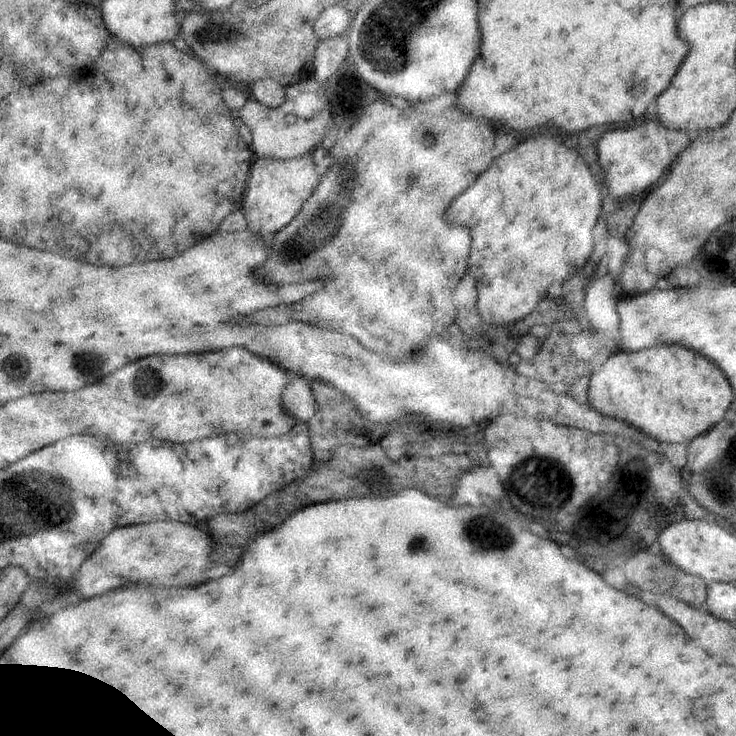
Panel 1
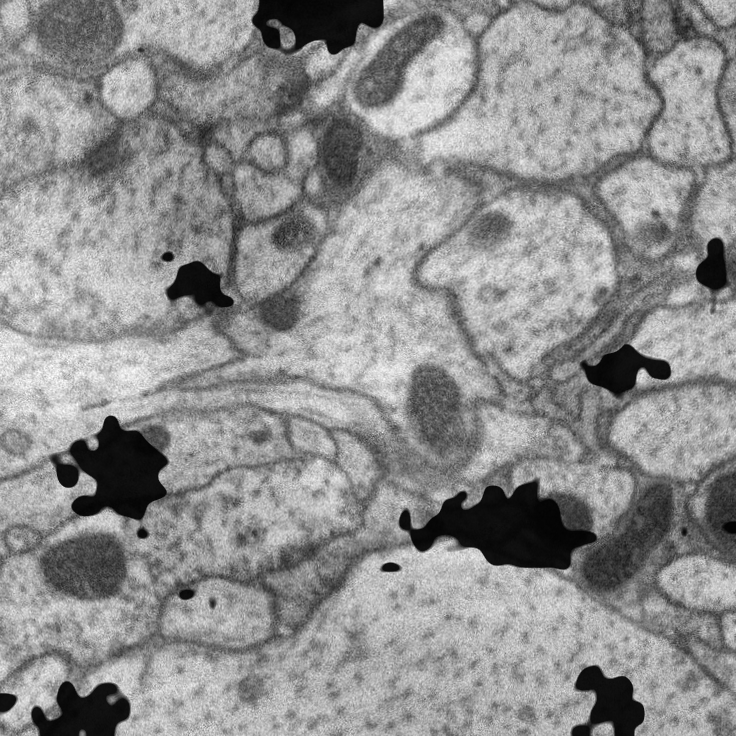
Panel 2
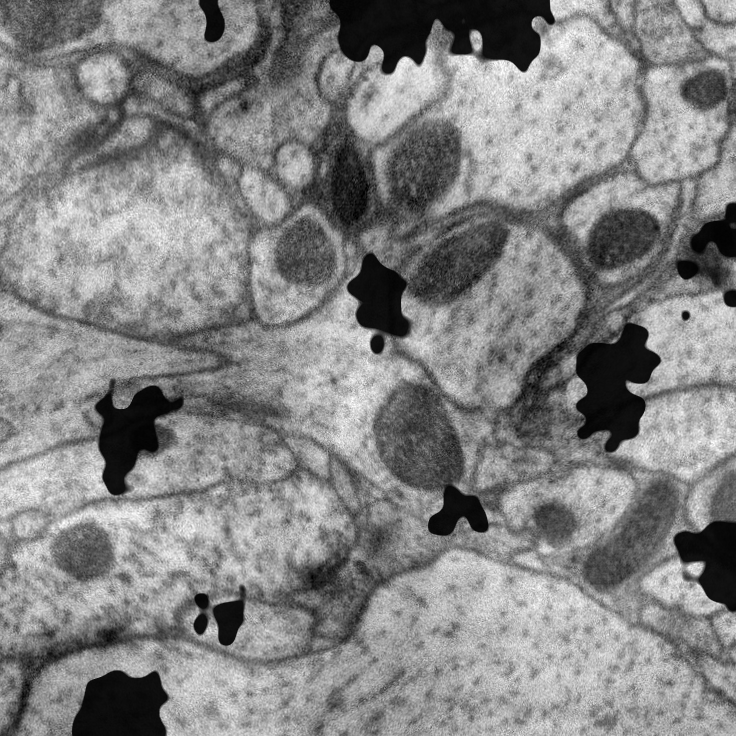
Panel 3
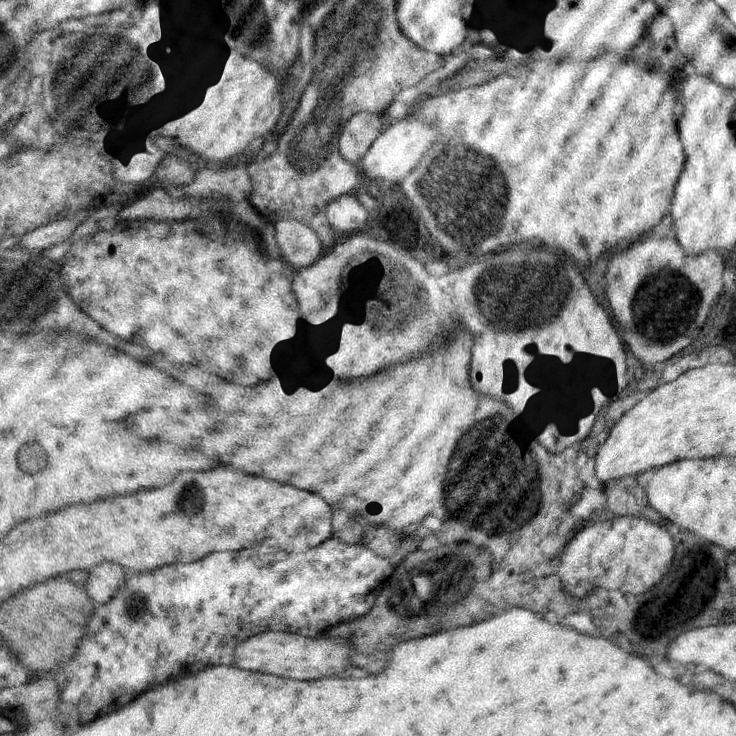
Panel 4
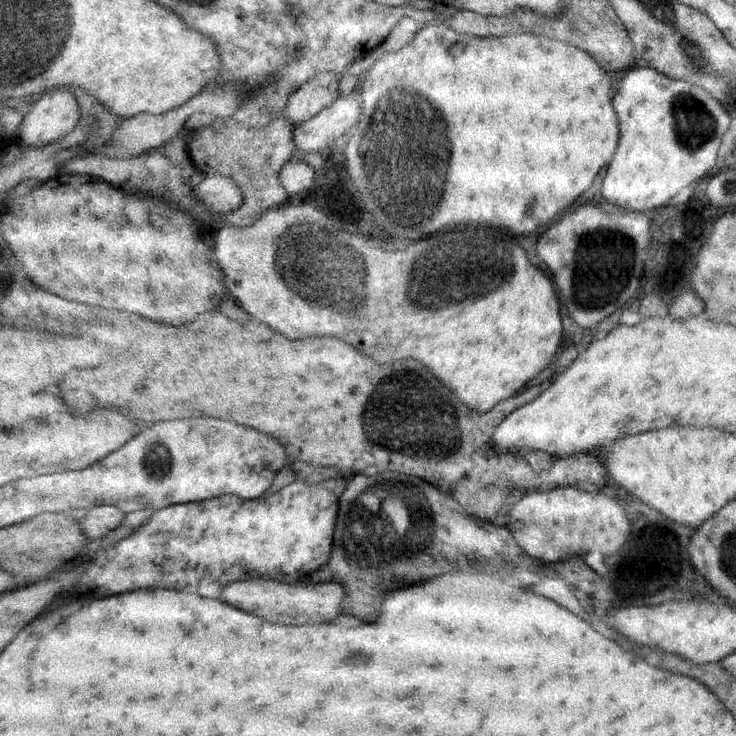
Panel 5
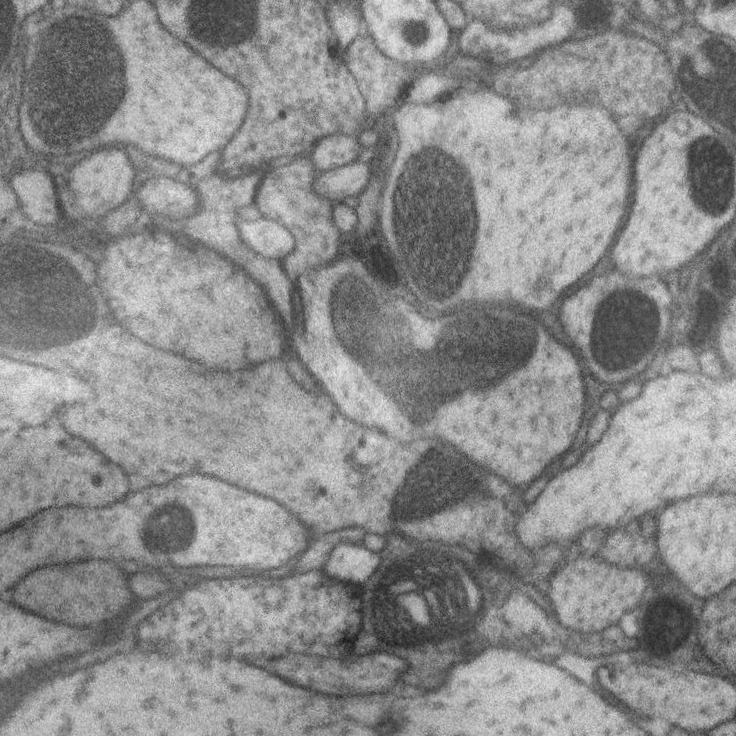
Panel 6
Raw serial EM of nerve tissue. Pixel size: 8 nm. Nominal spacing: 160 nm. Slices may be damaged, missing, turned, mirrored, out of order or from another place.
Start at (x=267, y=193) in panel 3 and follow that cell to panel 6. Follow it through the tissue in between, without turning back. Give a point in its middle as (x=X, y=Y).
(x=271, y=240)

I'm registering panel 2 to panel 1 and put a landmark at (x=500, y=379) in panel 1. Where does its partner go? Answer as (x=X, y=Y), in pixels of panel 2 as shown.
(x=523, y=411)

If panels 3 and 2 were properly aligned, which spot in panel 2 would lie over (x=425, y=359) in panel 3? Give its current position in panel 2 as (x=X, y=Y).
(x=443, y=335)

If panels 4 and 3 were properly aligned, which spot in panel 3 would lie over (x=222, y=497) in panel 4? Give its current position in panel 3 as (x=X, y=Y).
(x=178, y=440)

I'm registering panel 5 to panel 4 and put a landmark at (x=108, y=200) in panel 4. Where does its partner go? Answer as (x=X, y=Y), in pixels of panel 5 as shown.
(x=32, y=152)

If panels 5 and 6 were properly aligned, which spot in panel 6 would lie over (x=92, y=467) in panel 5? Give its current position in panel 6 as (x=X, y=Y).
(x=111, y=501)

